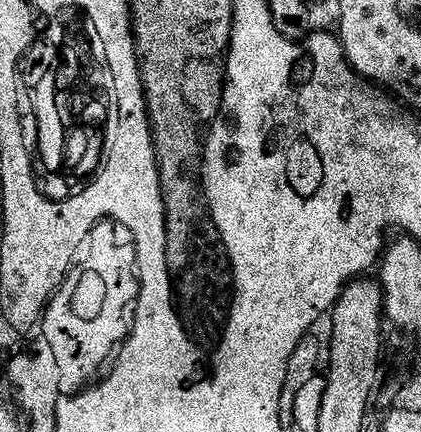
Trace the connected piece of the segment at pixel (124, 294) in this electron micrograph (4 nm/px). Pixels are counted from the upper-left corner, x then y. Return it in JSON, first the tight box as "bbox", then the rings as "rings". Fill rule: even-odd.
{"bbox":[40,221,138,396],"rings":[[[103,221],[89,228],[86,242],[79,249],[73,267],[66,272],[66,280],[55,291],[54,298],[46,304],[40,319],[40,337],[48,341],[48,346],[56,357],[63,396],[77,395],[79,391],[91,386],[99,378],[103,368],[111,362],[115,352],[129,339],[130,331],[134,328],[134,314],[138,308],[137,269],[138,254],[134,235],[128,228],[117,221]]]}

